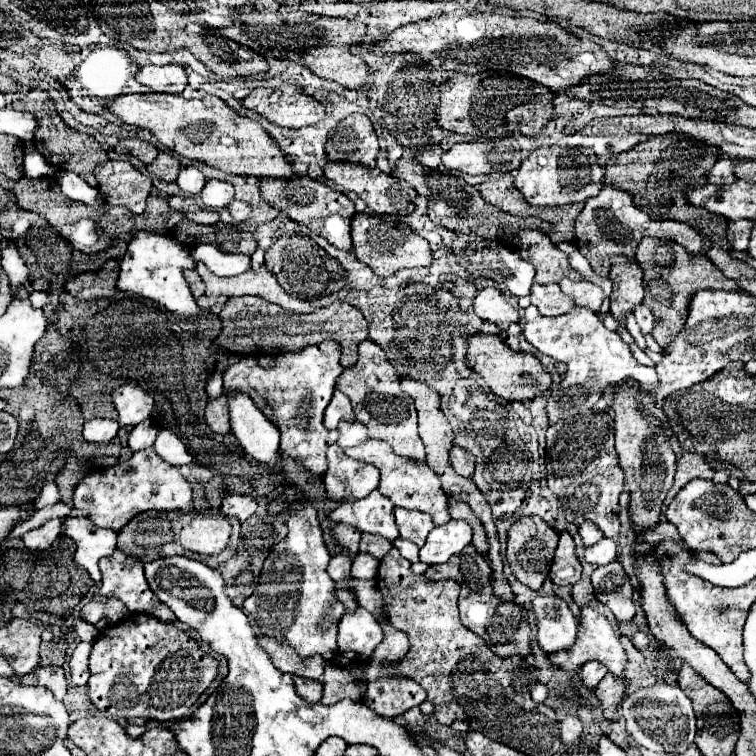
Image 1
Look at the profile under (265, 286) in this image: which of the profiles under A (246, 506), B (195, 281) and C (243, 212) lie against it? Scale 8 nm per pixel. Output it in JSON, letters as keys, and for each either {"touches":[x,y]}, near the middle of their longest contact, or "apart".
{"A":"apart","B":{"touches":[201,279]},"C":"apart"}

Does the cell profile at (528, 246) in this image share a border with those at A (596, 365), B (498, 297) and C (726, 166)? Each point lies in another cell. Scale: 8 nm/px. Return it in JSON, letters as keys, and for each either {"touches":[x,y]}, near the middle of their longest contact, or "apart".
{"A":"apart","B":"apart","C":"apart"}

